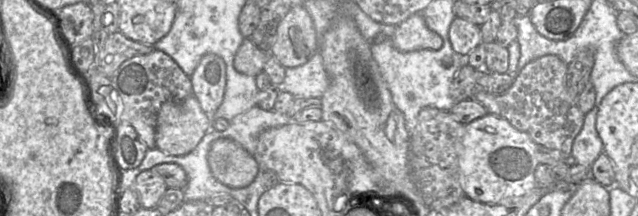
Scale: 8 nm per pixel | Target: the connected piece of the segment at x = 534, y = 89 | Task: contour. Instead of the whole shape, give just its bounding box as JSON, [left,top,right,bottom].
[472,55,586,160]

